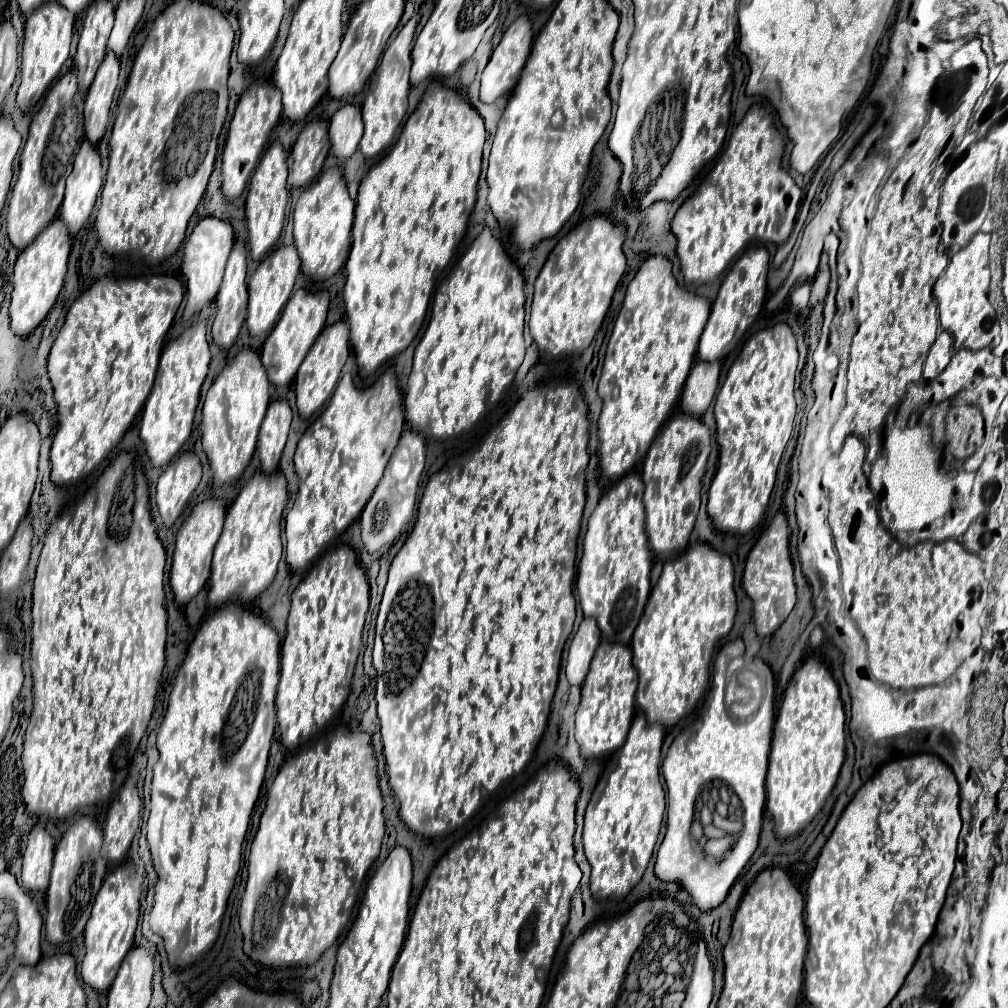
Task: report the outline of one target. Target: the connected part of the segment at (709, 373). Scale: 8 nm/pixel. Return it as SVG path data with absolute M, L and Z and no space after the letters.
M697 360L685 380L685 388L681 394L681 408L691 416L703 416L709 404L715 398L717 384L719 384L719 362L703 362Z

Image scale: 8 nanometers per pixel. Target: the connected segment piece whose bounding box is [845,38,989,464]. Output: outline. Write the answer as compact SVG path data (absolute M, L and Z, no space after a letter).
M973 38L967 44L963 44L959 50L953 52L949 58L951 70L941 74L935 82L935 88L931 92L931 112L921 128L919 138L911 144L907 154L901 158L899 166L891 172L887 178L883 190L881 190L881 200L877 206L877 212L871 220L871 230L865 242L865 250L861 256L863 264L863 274L857 286L859 294L859 310L857 310L857 324L859 330L853 336L853 346L851 346L851 362L849 362L849 372L847 372L847 400L855 400L855 388L877 388L877 396L873 392L861 394L863 398L869 400L855 400L855 436L859 436L867 444L867 462L873 464L877 458L877 450L881 448L881 438L883 438L883 420L887 412L901 402L905 396L905 390L911 382L917 382L921 378L921 368L927 358L927 352L931 344L935 342L937 336L937 302L931 294L935 280L939 274L945 270L949 256L939 254L939 236L941 236L941 224L937 220L937 206L939 206L939 196L941 196L941 184L947 172L951 170L953 162L953 148L955 140L963 138L967 130L967 122L971 116L971 110L985 90L987 84L987 56L981 50L981 40Z

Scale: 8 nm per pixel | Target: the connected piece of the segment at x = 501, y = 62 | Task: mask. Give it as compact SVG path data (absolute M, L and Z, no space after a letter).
M519 16L503 34L481 76L481 100L491 104L511 92L529 58L533 30L527 16Z

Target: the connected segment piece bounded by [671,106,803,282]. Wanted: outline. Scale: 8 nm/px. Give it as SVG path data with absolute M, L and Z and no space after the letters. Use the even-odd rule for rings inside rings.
M751 106L745 118L733 130L727 148L719 156L715 168L697 186L697 190L679 206L671 222L671 230L677 236L677 256L681 260L681 272L685 282L715 280L735 260L735 254L739 254L747 246L747 242L754 238L762 238L763 242L768 241L773 244L783 244L789 238L803 192L797 188L793 178L781 168L783 152L785 152L785 142L779 130L773 126L769 112L761 106Z

